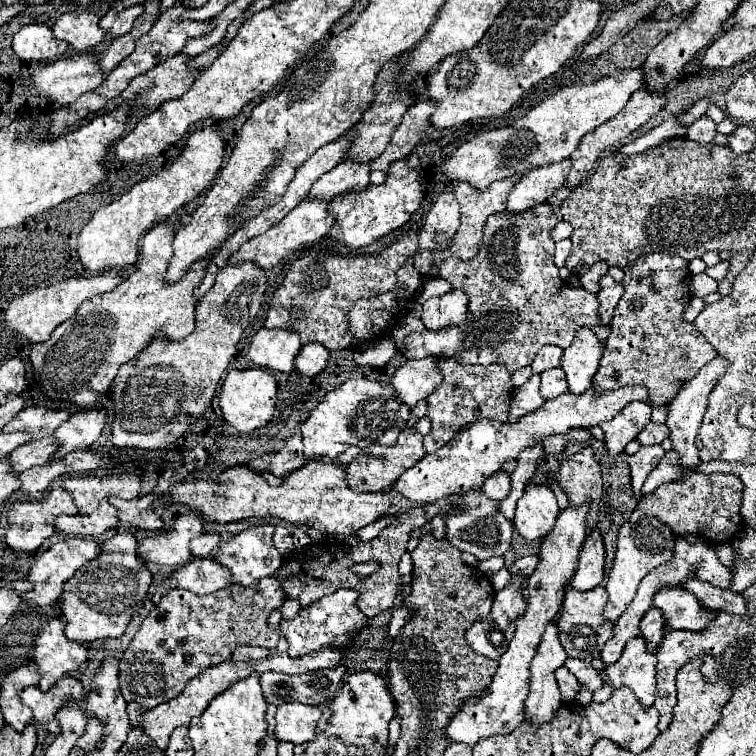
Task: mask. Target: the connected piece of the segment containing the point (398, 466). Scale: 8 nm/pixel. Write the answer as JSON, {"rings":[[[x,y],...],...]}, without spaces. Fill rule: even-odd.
{"rings":[[[407,427],[401,435],[399,441],[393,447],[383,447],[383,445],[371,445],[369,449],[361,449],[359,457],[353,459],[347,465],[347,487],[355,493],[379,493],[389,489],[389,485],[393,485],[395,479],[399,479],[401,473],[405,473],[407,469],[411,469],[421,457],[425,455],[423,449],[423,435],[419,435],[419,431],[415,427]]]}

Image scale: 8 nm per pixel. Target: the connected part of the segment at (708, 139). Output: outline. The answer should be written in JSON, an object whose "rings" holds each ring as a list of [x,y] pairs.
{"rings":[[[701,117],[687,129],[687,137],[697,143],[713,143],[713,139],[717,135],[715,127],[717,125],[709,117]]]}

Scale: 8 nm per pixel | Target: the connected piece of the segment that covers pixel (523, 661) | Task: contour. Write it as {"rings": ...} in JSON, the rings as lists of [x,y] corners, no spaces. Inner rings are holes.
{"rings":[[[569,505],[565,511],[559,513],[557,525],[549,533],[549,537],[543,539],[539,565],[537,565],[535,573],[529,577],[531,597],[529,597],[527,611],[517,621],[515,637],[511,639],[507,651],[499,659],[499,669],[491,681],[487,695],[483,695],[481,699],[473,697],[473,699],[465,701],[465,705],[459,709],[459,713],[449,721],[449,725],[445,729],[447,737],[453,739],[455,743],[465,743],[465,745],[473,747],[481,739],[513,733],[525,721],[525,699],[529,693],[529,665],[537,653],[537,647],[539,647],[539,641],[543,637],[547,623],[551,623],[555,613],[559,611],[565,585],[571,581],[571,577],[577,569],[579,549],[587,537],[585,517],[587,517],[587,505],[579,505],[579,507]]]}

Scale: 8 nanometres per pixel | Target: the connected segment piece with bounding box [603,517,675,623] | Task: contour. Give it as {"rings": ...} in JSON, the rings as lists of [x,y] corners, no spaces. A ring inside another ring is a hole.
{"rings":[[[645,517],[637,523],[625,523],[619,531],[619,539],[617,539],[617,555],[615,555],[615,565],[609,573],[609,581],[605,585],[607,593],[609,593],[609,601],[605,605],[605,617],[615,623],[617,617],[623,615],[623,611],[627,609],[627,605],[635,599],[637,589],[641,579],[653,571],[657,565],[669,561],[669,557],[673,555],[673,543],[675,543],[675,535],[671,533],[671,529],[659,521],[657,517]]]}

